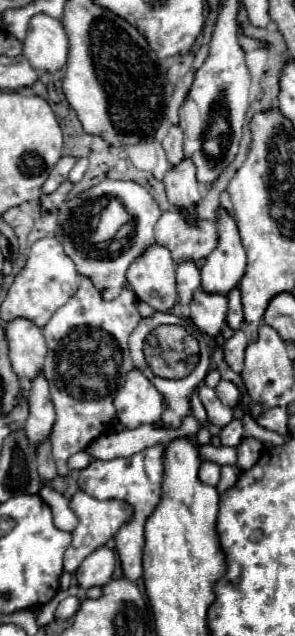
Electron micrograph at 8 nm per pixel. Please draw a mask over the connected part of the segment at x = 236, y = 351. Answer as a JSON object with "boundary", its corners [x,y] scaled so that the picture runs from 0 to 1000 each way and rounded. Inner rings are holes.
{"boundary":[[[803,519],[769,538],[763,538],[763,566],[783,575],[790,585],[824,582],[824,550],[837,544],[844,531],[831,528],[824,519]]]}

